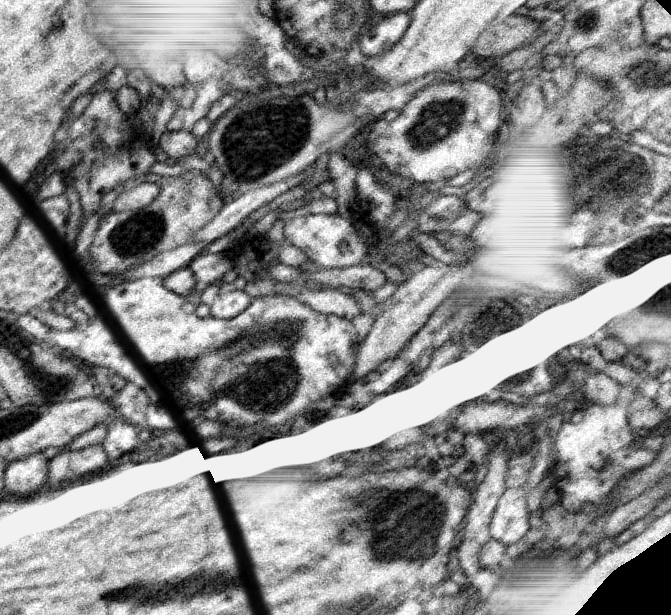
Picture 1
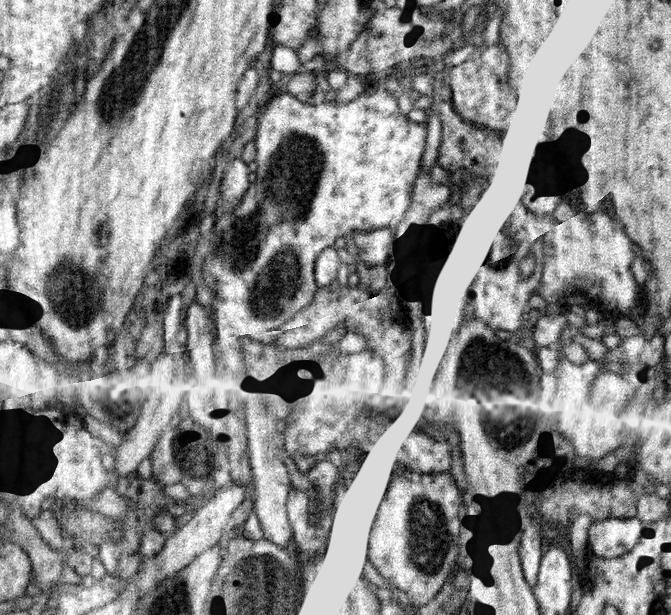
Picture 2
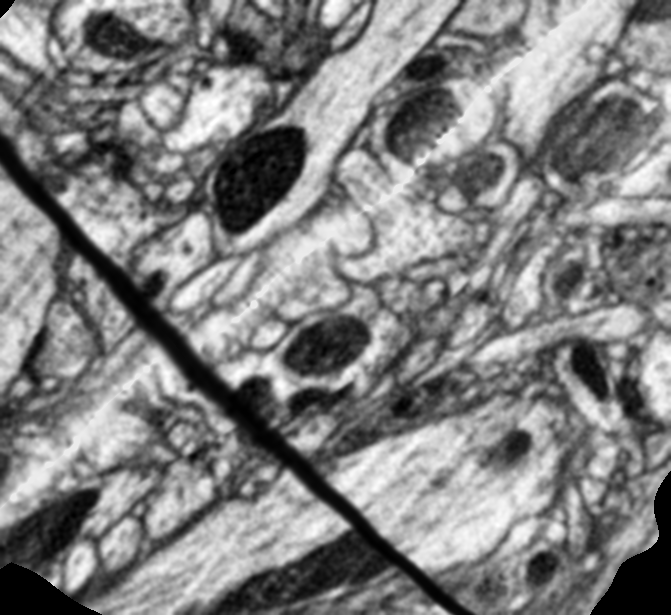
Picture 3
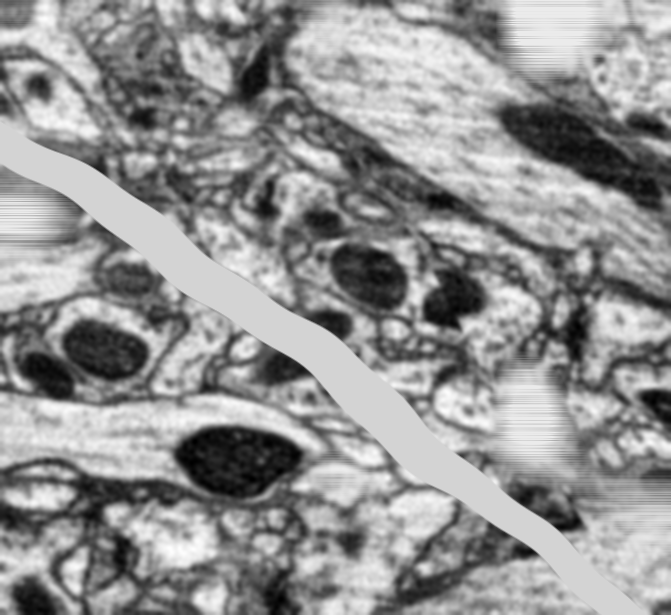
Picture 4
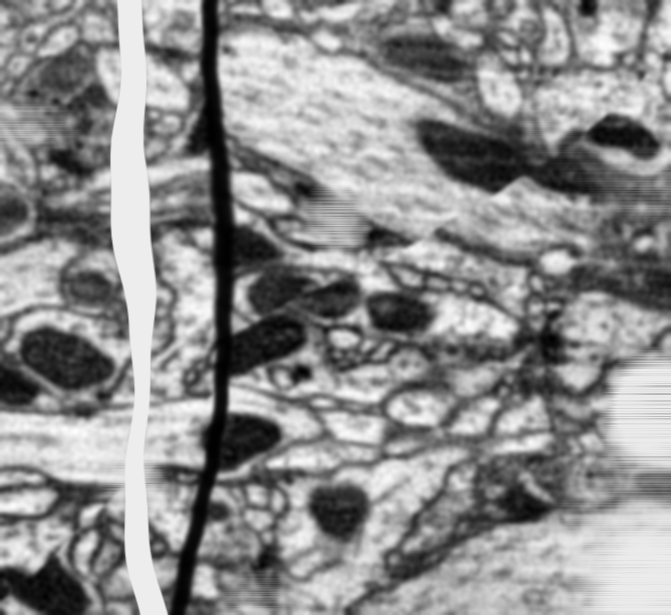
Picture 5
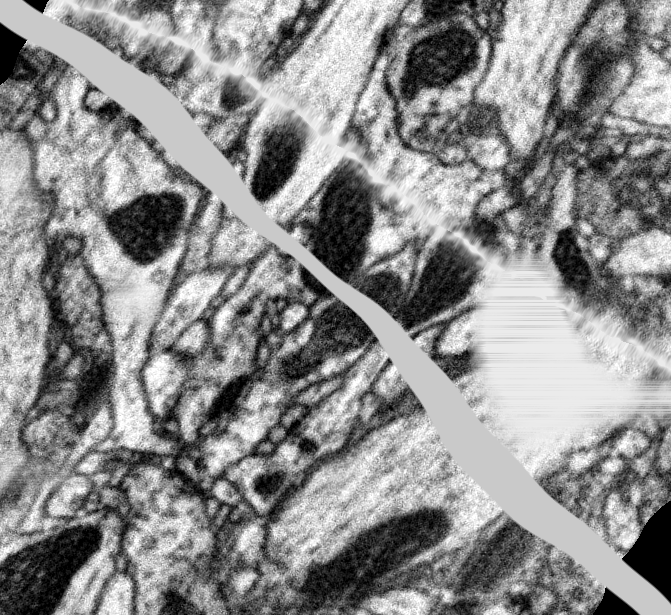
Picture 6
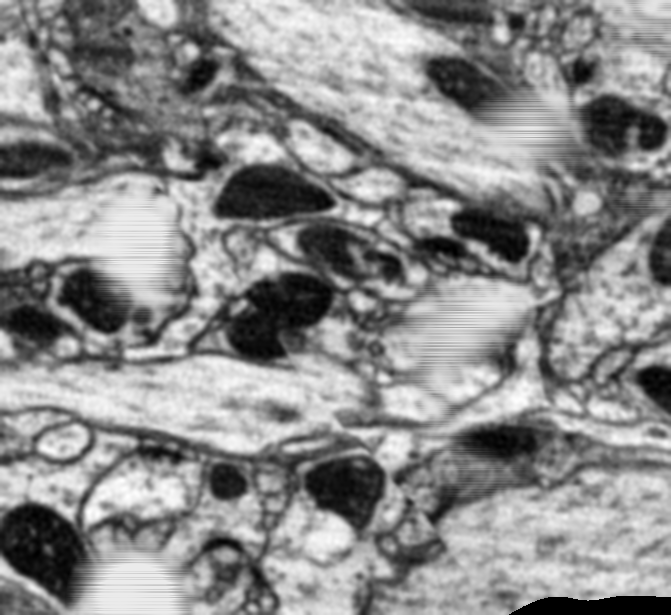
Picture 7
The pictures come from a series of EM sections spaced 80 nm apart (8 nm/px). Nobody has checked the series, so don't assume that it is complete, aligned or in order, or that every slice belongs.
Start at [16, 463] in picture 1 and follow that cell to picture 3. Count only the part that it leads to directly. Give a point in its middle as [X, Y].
[118, 545]

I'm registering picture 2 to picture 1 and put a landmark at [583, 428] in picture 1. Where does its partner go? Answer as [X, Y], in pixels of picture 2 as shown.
[98, 466]

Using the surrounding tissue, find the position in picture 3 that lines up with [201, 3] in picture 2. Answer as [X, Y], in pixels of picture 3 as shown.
[240, 571]

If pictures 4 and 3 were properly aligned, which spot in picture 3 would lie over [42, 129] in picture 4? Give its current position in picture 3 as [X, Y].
[662, 139]

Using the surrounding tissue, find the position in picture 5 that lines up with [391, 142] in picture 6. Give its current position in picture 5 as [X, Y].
[178, 352]

